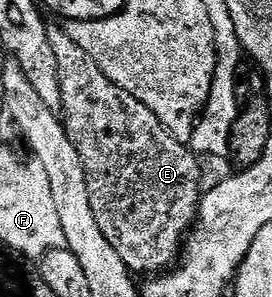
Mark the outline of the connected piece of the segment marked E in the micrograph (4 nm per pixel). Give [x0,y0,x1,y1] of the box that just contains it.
[47,24,202,275]

